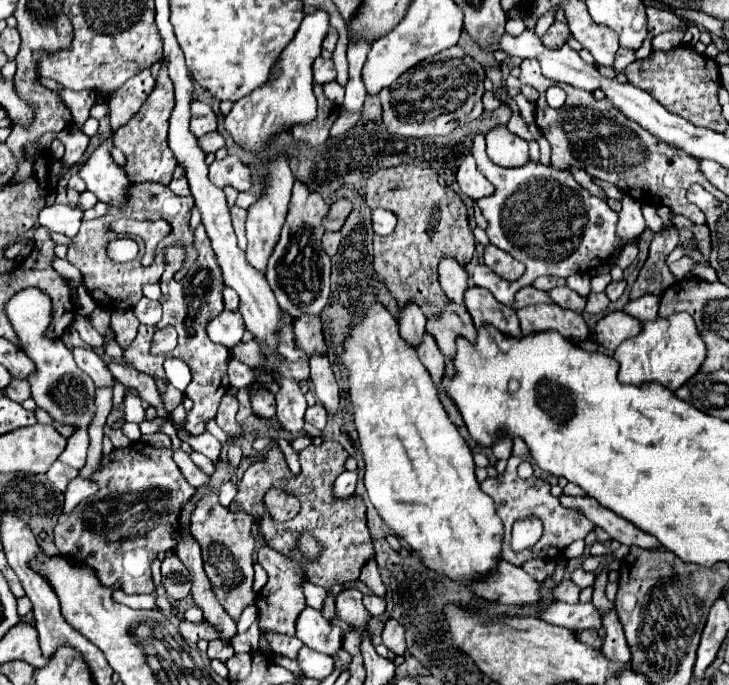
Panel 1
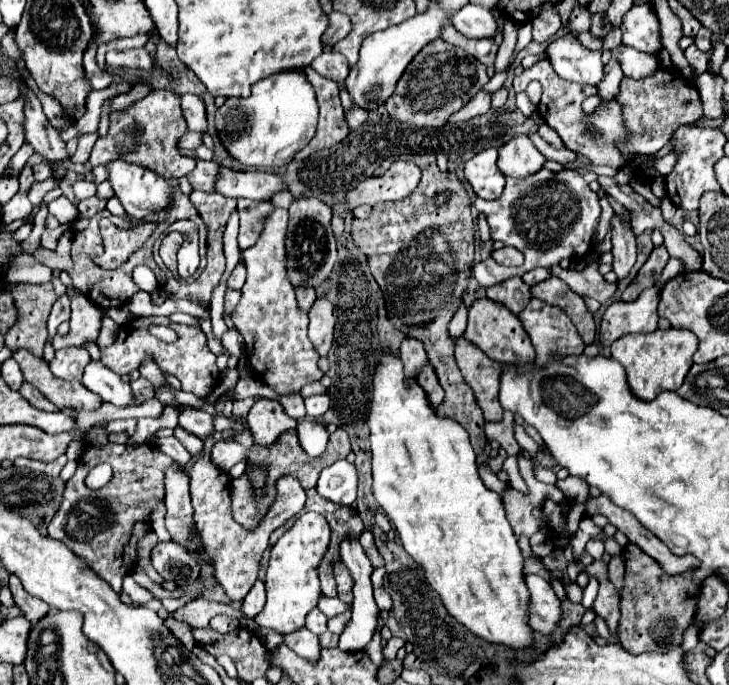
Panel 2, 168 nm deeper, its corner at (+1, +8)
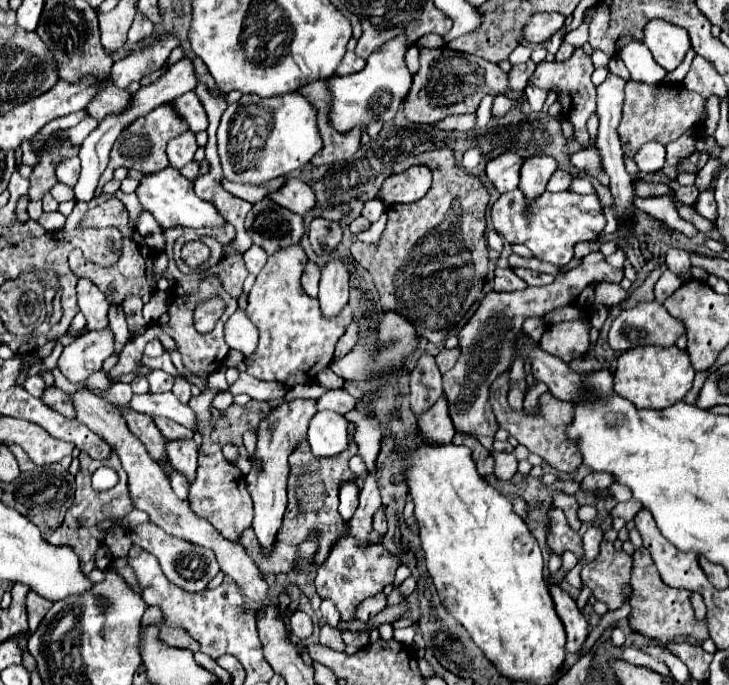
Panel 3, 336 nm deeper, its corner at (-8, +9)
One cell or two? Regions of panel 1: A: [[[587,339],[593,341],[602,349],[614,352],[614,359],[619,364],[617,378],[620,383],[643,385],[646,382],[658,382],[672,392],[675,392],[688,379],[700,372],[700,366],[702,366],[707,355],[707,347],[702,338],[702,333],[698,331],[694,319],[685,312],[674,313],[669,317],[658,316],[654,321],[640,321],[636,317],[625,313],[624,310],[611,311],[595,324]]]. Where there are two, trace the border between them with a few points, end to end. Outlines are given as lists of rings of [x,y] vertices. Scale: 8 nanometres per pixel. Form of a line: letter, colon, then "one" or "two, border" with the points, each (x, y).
A: two, border (641, 321), (639, 332), (635, 336), (624, 340), (614, 352)

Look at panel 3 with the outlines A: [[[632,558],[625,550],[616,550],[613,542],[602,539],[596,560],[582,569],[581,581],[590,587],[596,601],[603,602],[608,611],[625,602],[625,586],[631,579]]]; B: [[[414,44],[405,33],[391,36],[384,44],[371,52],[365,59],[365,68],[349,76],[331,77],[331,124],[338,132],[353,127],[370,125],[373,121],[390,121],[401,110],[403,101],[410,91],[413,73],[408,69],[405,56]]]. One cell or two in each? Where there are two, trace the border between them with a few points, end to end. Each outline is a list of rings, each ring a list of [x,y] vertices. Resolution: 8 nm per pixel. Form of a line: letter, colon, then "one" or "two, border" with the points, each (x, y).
A: one
B: one

